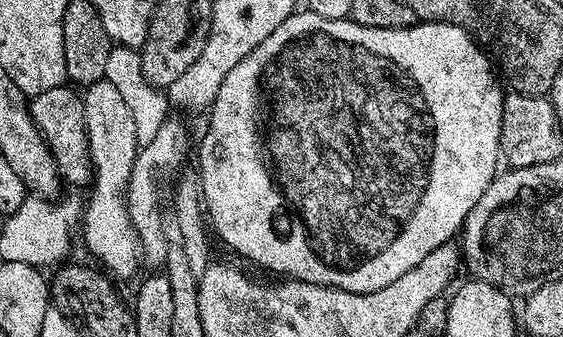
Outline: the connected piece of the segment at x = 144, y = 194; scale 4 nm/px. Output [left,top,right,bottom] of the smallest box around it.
[126,118,186,270]

